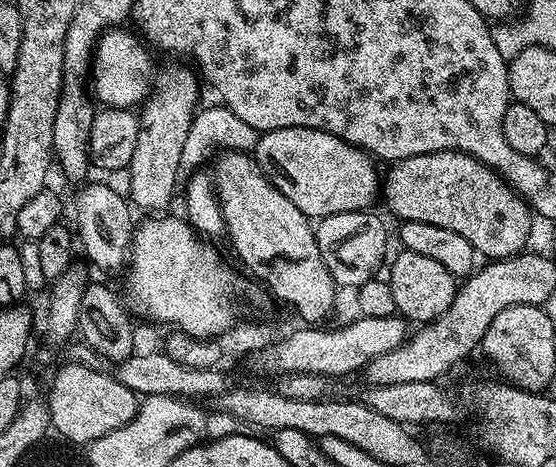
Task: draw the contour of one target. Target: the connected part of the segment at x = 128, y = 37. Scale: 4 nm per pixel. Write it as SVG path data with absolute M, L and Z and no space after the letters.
M123 26L110 28L99 37L91 62L90 79L93 81L94 99L98 103L100 100L100 105L131 110L142 105L153 87L152 53L144 47L134 31L126 32L125 29Z

